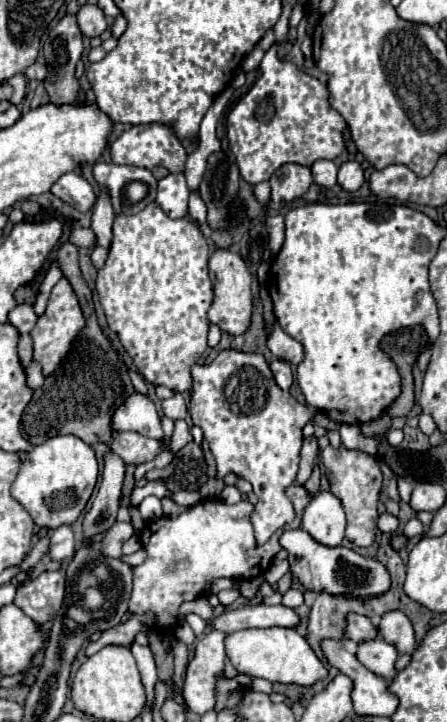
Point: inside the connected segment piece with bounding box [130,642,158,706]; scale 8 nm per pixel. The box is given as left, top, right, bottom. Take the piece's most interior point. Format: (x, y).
(143, 656)

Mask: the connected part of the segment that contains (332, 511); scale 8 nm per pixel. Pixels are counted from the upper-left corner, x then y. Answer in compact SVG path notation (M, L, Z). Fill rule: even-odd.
M318 492L302 516L302 530L306 530L318 544L324 546L340 546L344 538L344 526L344 508L332 492Z

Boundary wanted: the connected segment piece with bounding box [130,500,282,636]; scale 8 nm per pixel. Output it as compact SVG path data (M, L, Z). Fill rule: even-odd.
M200 500L176 518L158 518L146 524L140 542L148 556L140 566L132 566L134 590L130 596L130 612L142 616L152 612L156 618L152 630L172 636L180 622L180 606L202 596L210 588L212 580L248 580L264 574L282 546L278 542L278 532L264 546L258 544L250 514L252 504L248 500L240 500L232 506L222 500Z

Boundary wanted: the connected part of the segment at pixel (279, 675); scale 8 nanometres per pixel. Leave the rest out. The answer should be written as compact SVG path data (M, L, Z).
M248 628L232 632L226 638L226 654L238 672L246 672L254 678L266 678L270 682L312 686L328 676L324 662L310 648L308 640L294 628Z

